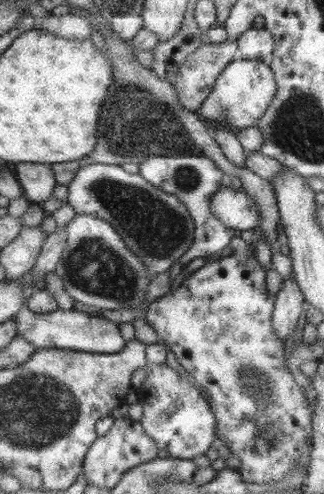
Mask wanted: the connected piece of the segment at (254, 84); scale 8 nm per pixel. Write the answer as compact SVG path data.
M241 58L230 60L226 67L216 76L214 86L204 102L197 109L197 115L209 127L241 129L256 127L257 121L276 94L276 83L269 65L258 60Z

